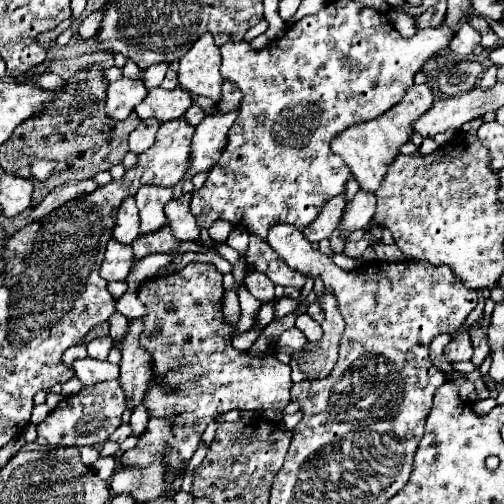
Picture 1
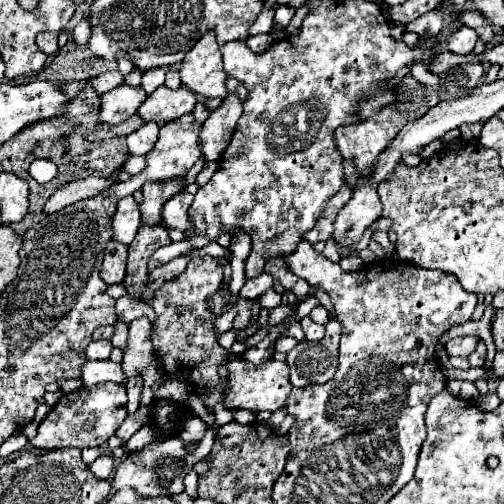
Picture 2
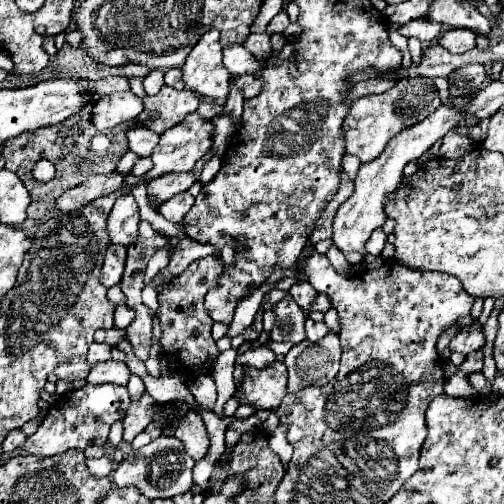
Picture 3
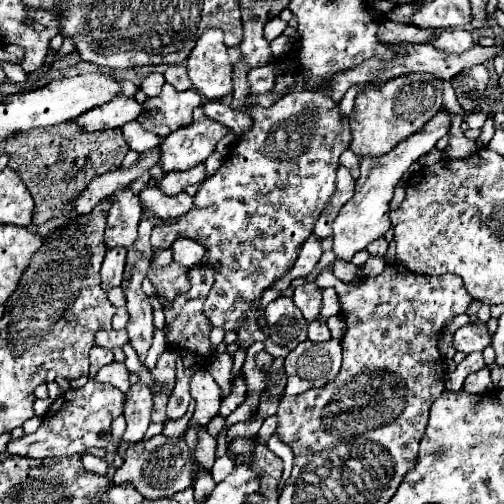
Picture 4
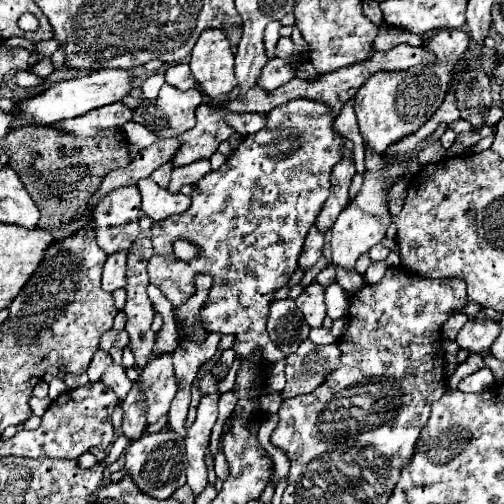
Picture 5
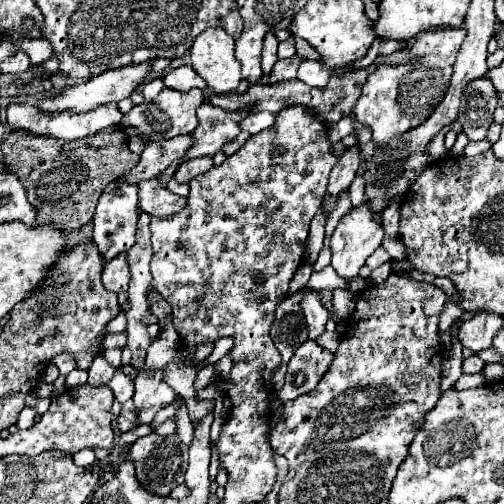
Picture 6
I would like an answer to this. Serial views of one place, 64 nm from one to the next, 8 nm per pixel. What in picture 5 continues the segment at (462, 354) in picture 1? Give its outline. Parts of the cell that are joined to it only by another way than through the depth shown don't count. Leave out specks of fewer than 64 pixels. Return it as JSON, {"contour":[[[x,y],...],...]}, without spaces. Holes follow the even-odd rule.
{"contour":[[[484,318],[484,320],[468,320],[462,330],[458,332],[458,346],[468,350],[468,352],[476,352],[476,354],[484,354],[490,350],[492,342],[496,340],[500,332],[500,324],[492,318]]]}

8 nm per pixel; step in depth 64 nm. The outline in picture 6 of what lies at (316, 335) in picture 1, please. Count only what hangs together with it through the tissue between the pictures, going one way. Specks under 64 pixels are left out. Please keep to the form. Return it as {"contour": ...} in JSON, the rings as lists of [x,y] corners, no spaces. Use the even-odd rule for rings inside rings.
{"contour":[[[324,332],[316,342],[318,342],[318,346],[326,348],[328,352],[336,352],[338,344],[340,344],[340,334],[338,332]]]}

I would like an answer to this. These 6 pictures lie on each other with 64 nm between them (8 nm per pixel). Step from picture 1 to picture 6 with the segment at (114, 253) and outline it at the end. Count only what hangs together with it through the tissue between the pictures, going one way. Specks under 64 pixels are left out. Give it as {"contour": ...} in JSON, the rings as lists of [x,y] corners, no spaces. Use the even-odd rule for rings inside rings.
{"contour":[[[118,254],[114,260],[104,264],[102,284],[110,292],[126,292],[130,282],[130,270],[126,262],[126,254]]]}

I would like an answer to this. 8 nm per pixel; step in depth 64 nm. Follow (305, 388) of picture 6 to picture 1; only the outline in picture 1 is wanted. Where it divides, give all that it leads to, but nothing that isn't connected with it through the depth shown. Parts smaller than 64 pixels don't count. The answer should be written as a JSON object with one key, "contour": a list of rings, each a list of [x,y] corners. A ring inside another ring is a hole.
{"contour":[[[326,290],[320,300],[326,320],[322,322],[324,336],[318,342],[308,342],[302,350],[294,352],[290,358],[292,382],[316,380],[330,376],[338,360],[338,346],[344,332],[344,320],[336,308],[336,298]]]}

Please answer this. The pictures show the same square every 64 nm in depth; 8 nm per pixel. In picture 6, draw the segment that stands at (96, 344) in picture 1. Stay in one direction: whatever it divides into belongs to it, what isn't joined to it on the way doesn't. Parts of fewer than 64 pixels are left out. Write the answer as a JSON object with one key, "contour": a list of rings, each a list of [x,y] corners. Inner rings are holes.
{"contour":[[[96,356],[92,360],[92,366],[88,370],[88,384],[90,386],[100,386],[100,384],[108,384],[108,380],[112,378],[114,368],[104,360],[104,356]]]}

